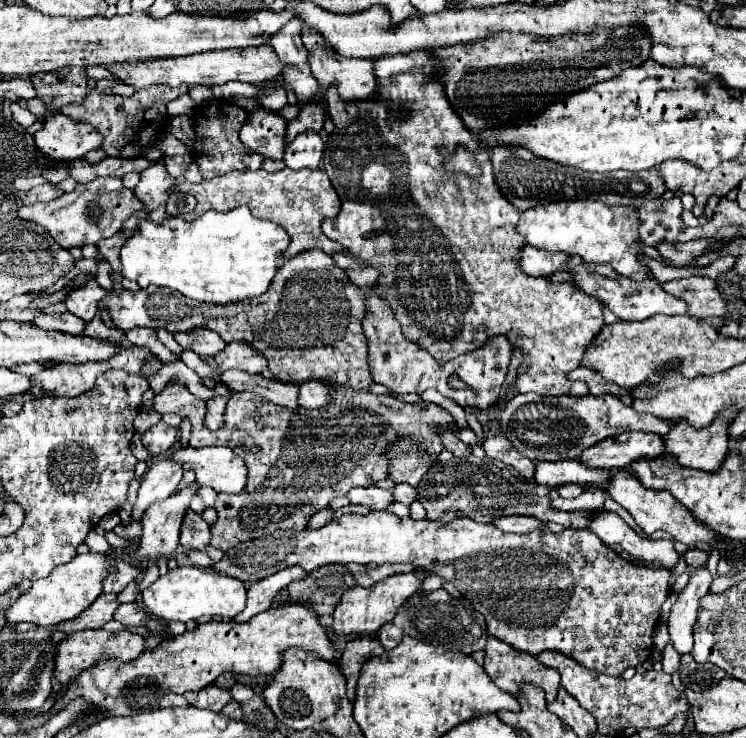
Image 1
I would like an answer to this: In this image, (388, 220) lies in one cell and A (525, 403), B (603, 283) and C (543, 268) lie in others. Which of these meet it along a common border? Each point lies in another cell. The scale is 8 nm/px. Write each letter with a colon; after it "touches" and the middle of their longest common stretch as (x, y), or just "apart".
A: touches (550, 395)
B: touches (587, 293)
C: touches (522, 268)

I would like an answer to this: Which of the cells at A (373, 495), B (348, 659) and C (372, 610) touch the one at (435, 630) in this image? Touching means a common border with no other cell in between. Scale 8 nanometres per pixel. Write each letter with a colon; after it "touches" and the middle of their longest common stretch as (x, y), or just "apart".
A: apart
B: touches (379, 642)
C: touches (396, 611)

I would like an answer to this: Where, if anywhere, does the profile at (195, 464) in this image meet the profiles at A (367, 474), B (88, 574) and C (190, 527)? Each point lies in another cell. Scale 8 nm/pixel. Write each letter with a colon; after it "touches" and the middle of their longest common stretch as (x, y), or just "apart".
A: touches (246, 480)
B: apart
C: apart

